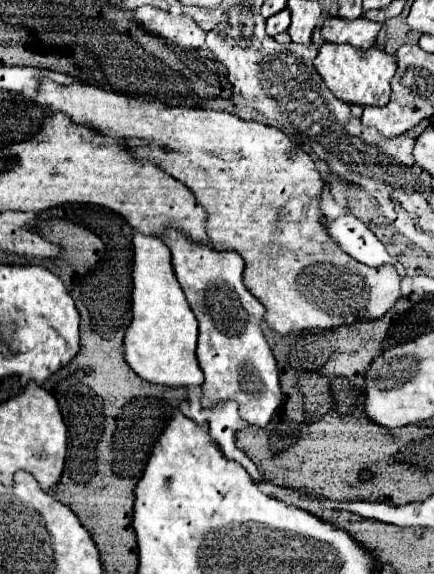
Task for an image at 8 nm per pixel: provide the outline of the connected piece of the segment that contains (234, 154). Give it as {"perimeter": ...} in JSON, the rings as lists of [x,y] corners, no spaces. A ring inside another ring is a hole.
{"perimeter":[[[49,78],[39,80],[37,104],[49,106],[71,116],[73,122],[87,122],[95,130],[125,138],[137,148],[139,158],[147,158],[167,170],[171,176],[181,180],[193,190],[199,204],[207,210],[207,234],[219,252],[237,252],[245,260],[245,288],[265,306],[265,322],[271,330],[287,336],[301,330],[325,330],[339,328],[353,322],[375,320],[387,314],[391,306],[403,296],[399,288],[399,274],[393,266],[369,268],[349,254],[339,250],[323,232],[323,214],[317,206],[317,196],[323,192],[323,180],[313,166],[307,152],[297,142],[289,140],[281,130],[259,122],[245,122],[235,114],[165,106],[161,102],[141,102],[125,94],[115,94],[97,86],[73,82],[71,86],[55,84]],[[277,210],[283,212],[283,220],[277,220]]]}

